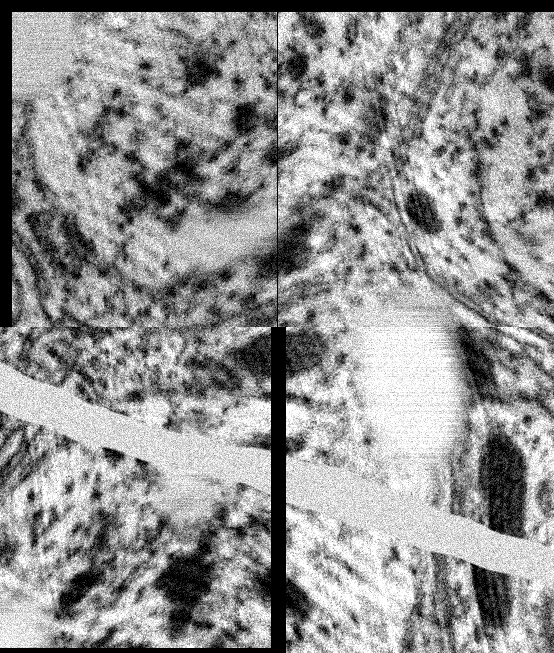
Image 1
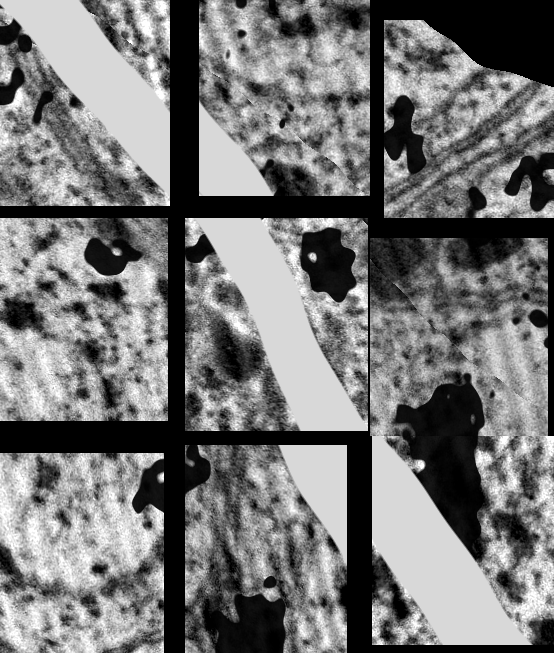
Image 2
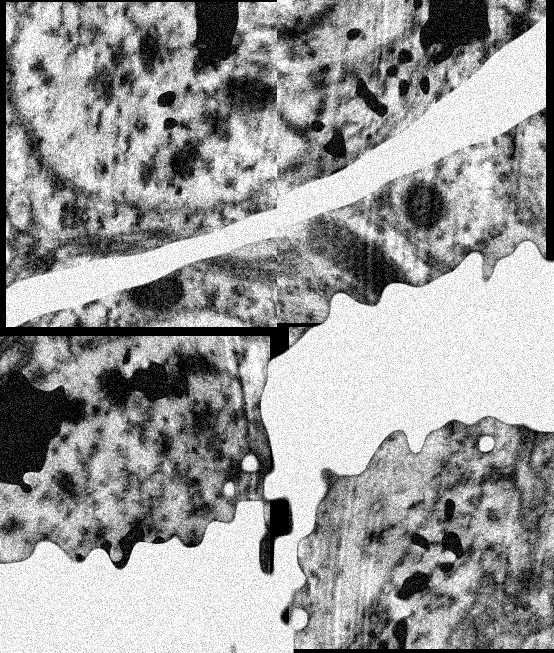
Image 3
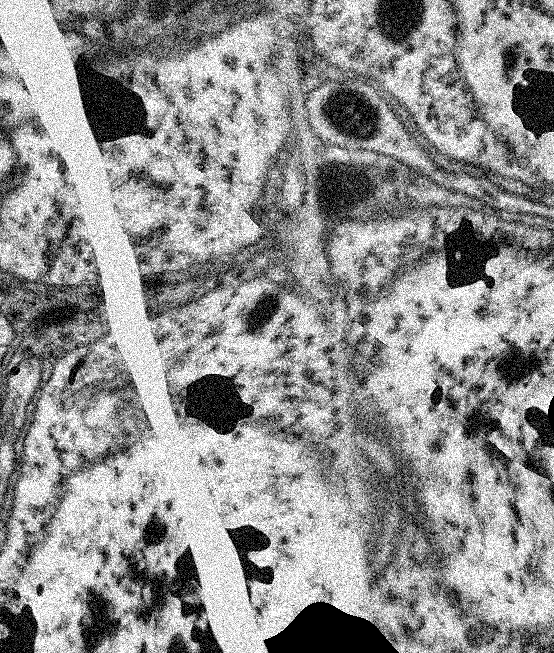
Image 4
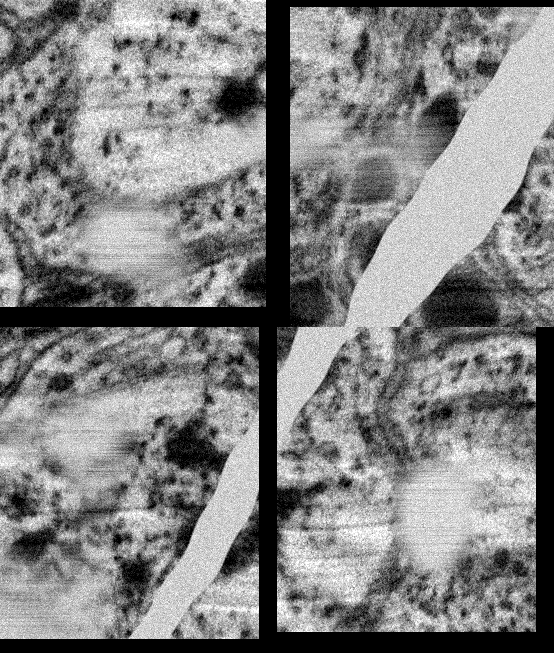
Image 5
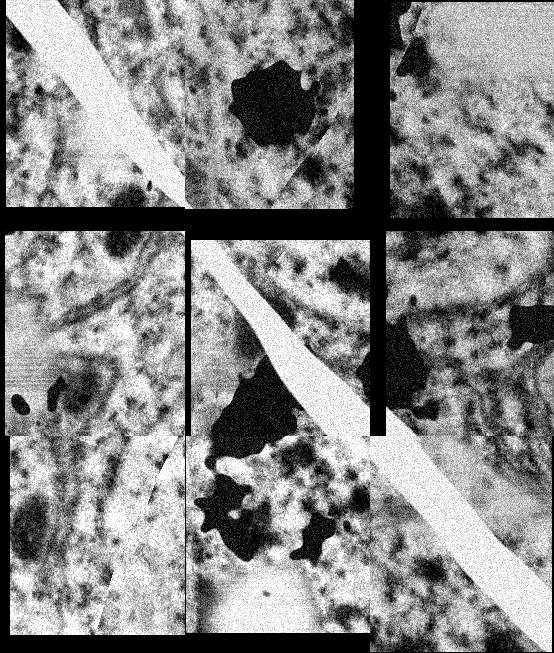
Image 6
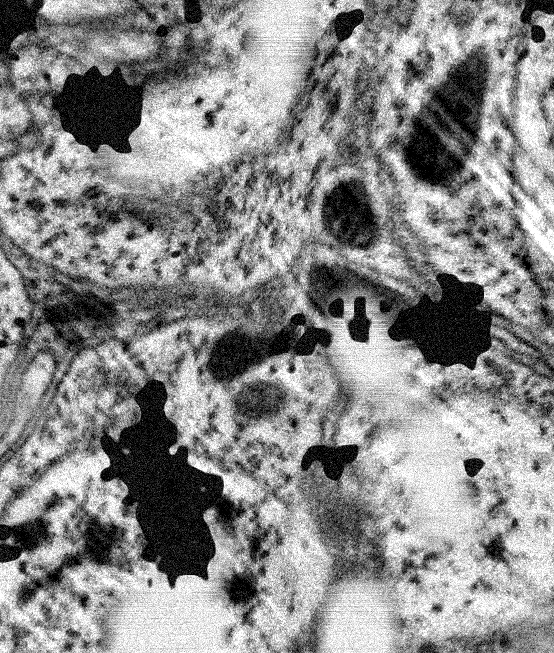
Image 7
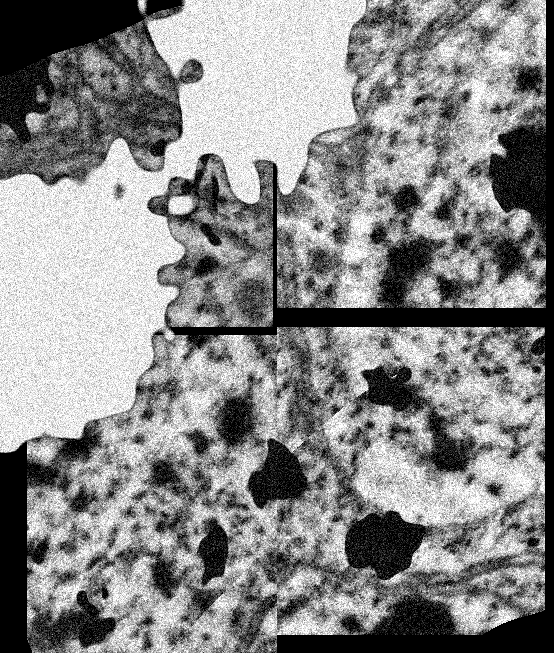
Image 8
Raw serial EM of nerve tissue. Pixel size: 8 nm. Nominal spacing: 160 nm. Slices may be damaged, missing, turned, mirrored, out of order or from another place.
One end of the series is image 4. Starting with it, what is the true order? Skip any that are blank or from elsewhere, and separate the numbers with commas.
4, 7, 5, 2, 1, 6, 8, 3

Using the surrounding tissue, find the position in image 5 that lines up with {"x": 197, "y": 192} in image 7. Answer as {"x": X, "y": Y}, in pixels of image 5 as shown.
{"x": 187, "y": 144}

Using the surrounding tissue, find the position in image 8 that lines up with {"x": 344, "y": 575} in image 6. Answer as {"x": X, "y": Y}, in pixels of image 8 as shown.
{"x": 124, "y": 496}

